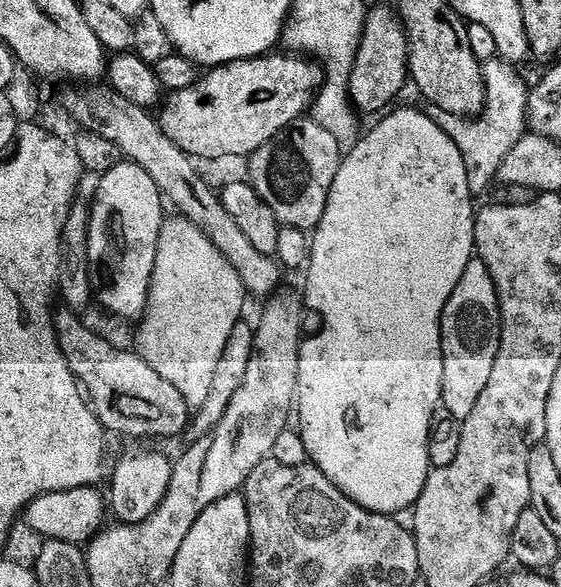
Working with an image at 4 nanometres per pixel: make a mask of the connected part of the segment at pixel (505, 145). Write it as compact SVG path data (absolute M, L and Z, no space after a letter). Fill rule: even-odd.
M485 60L484 85L488 89L488 100L484 102L483 113L471 117L459 117L450 111L442 111L442 107L429 104L426 112L428 118L440 128L458 147L462 159L466 163L468 182L473 198L480 196L499 178L502 163L506 163L506 155L526 135L526 114L528 112L529 86L515 73L513 66L507 61Z

